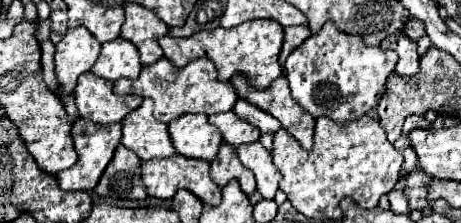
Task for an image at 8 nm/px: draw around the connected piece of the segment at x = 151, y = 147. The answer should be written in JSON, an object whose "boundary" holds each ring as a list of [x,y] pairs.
{"boundary":[[[144,100],[140,108],[130,112],[130,116],[122,120],[122,144],[136,152],[142,162],[176,154],[176,148],[168,136],[168,126],[158,122],[152,112],[152,100]]]}

